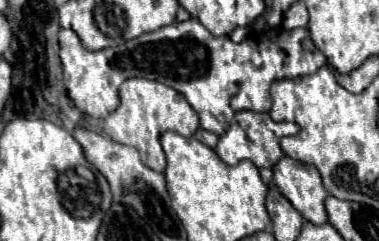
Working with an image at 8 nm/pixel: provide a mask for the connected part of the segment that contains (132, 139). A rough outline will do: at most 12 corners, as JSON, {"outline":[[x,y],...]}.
{"outline":[[127,79],[105,117],[113,141],[166,167],[161,133],[191,137],[199,117],[179,91]]}

